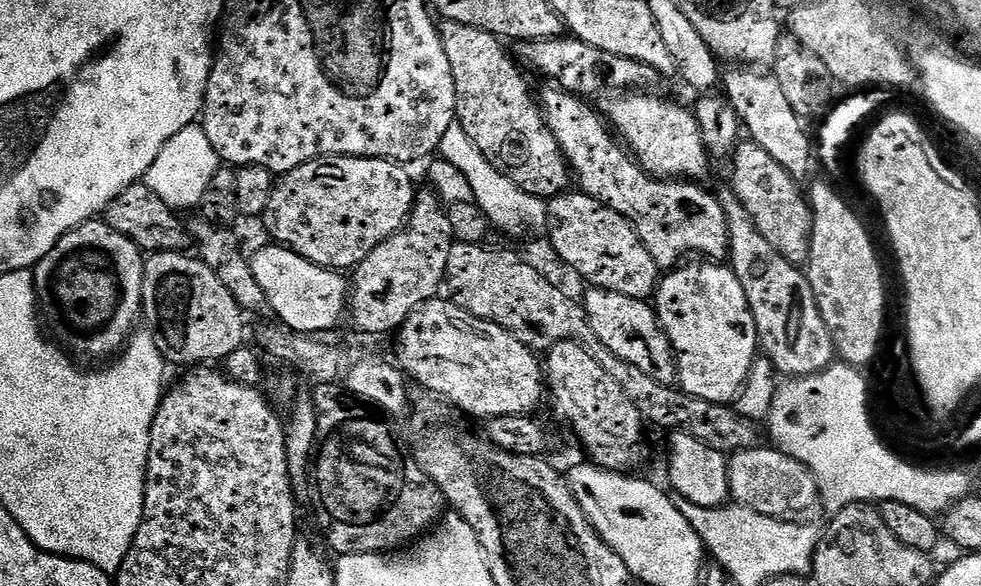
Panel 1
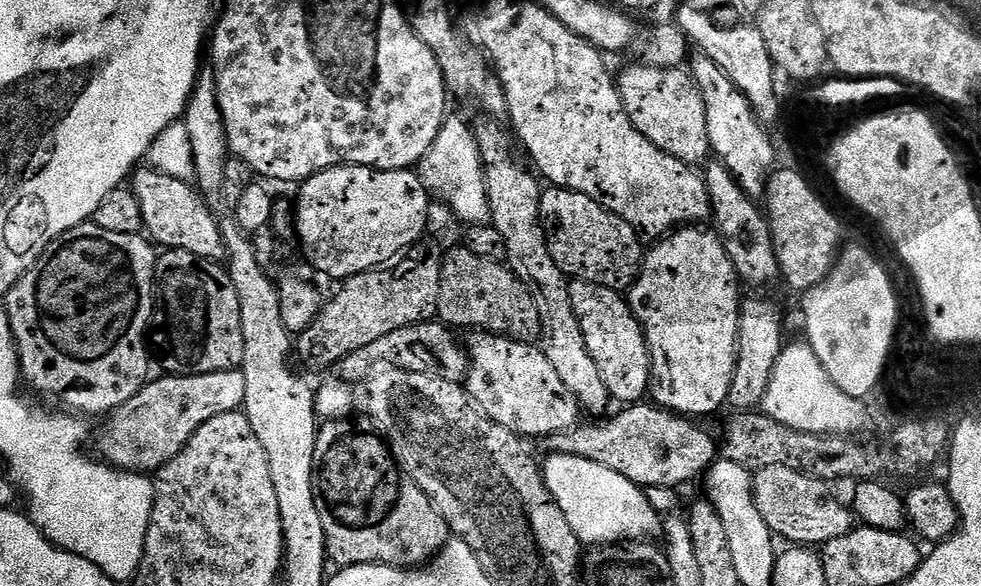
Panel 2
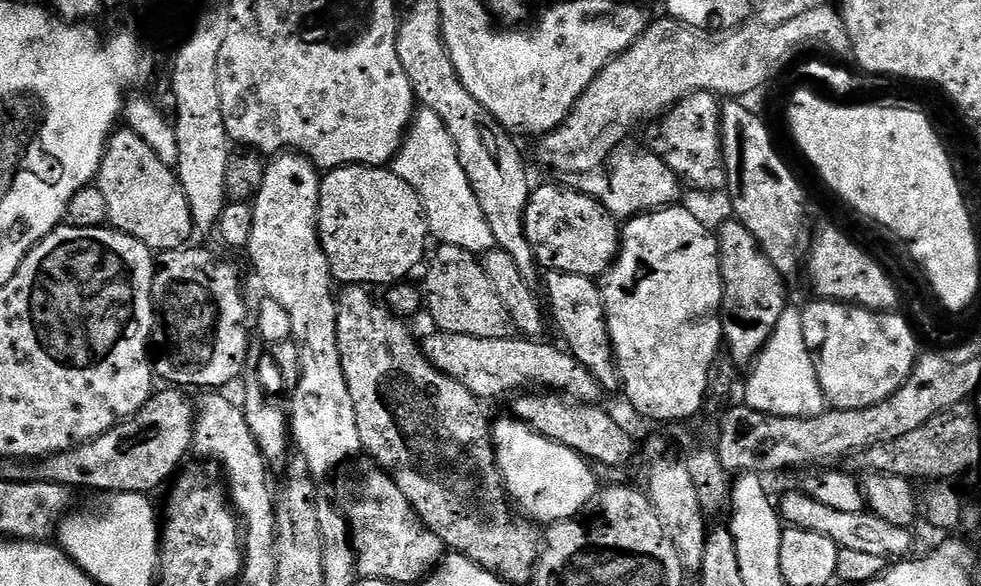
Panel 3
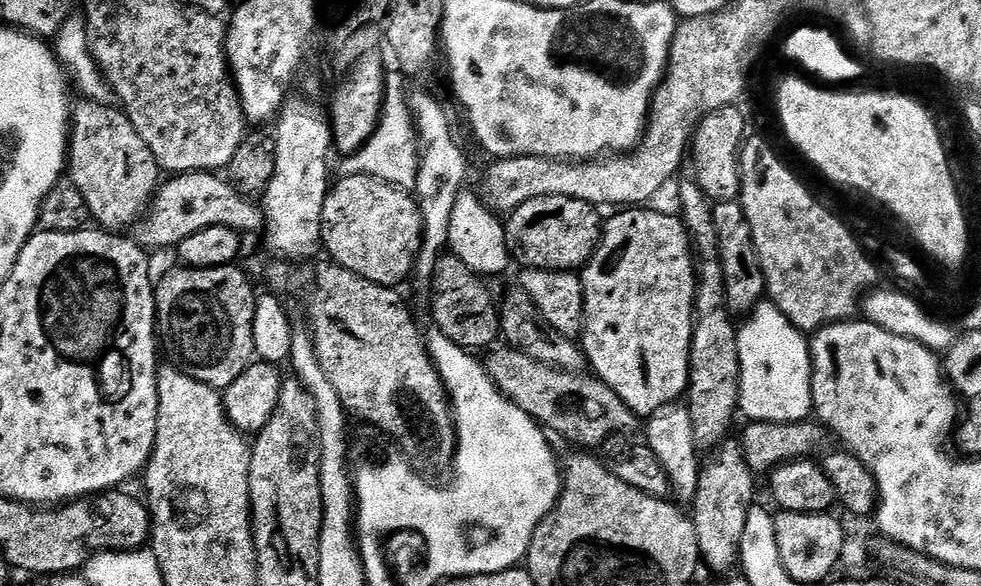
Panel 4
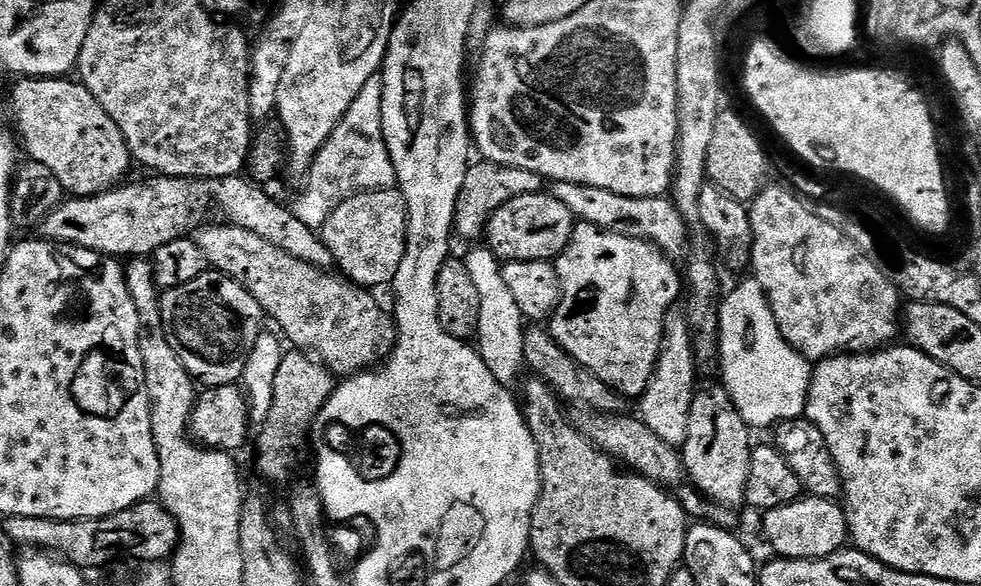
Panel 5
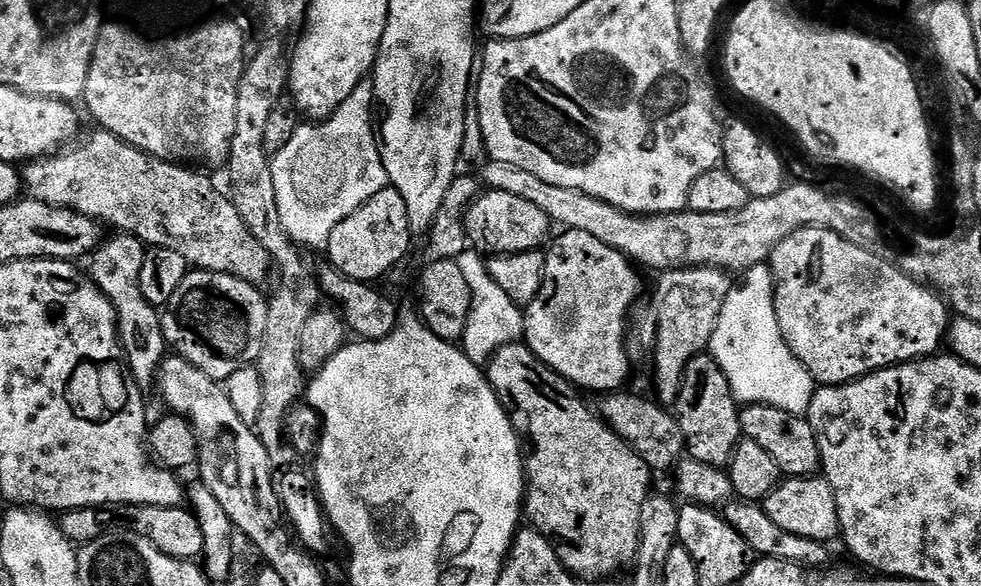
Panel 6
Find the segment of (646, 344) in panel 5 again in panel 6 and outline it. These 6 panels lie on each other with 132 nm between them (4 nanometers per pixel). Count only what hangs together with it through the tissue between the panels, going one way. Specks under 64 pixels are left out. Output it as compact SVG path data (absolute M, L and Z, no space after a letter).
M569 228L559 234L561 236L557 235L551 241L546 252L546 274L542 290L538 290L538 298L534 298L534 302L523 309L523 343L528 345L530 351L547 368L553 368L569 385L577 389L585 388L588 392L596 392L595 394L619 392L627 385L624 383L632 372L632 364L628 361L629 341L626 333L630 328L628 311L640 296L637 265L618 250L606 246L606 242L598 242L594 234L586 234L586 230Z

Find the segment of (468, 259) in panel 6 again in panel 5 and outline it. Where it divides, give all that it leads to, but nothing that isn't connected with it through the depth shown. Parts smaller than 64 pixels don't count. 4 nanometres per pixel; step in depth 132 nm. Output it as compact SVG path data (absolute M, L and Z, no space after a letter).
M474 246L464 261L477 287L479 298L479 330L476 335L476 346L480 357L486 362L494 378L497 378L504 388L515 389L515 384L521 379L520 368L525 367L524 350L526 321L518 308L518 302L511 296L507 283L502 276L503 263L493 254L492 249L487 246Z

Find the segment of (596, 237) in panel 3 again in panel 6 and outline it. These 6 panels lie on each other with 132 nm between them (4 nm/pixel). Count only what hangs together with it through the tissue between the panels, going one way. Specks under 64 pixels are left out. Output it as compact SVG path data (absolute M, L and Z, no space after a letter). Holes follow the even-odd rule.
M491 190L481 191L468 207L464 225L469 245L473 249L483 249L492 256L509 256L543 249L554 232L554 225L546 210L541 210L534 206L534 202L526 202L526 198L518 198L515 194ZM483 244L485 249L482 247Z

